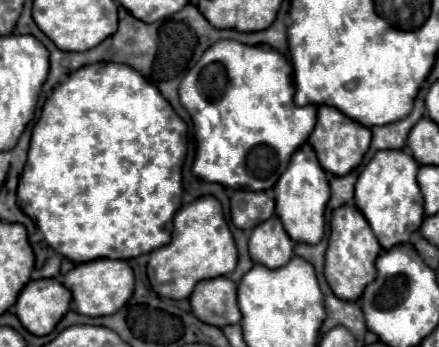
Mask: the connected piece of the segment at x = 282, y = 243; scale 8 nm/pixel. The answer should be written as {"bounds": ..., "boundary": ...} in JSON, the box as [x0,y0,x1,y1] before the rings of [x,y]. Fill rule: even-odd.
{"bounds":[248,216,294,268],"boundary":[[[276,216],[258,224],[252,230],[248,248],[252,262],[262,264],[266,268],[280,268],[294,254],[294,242],[290,240],[286,230],[282,228],[282,222]]]}

